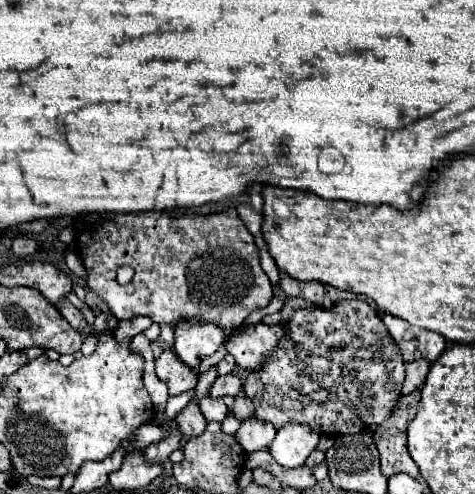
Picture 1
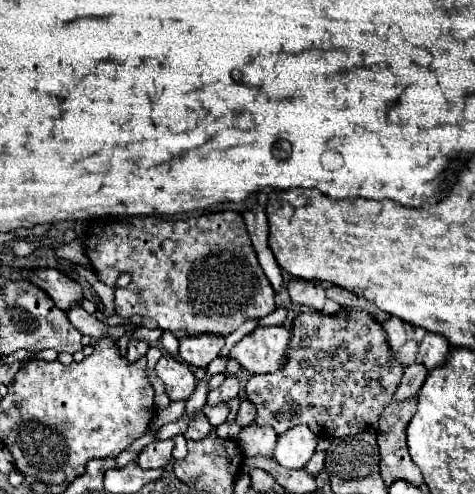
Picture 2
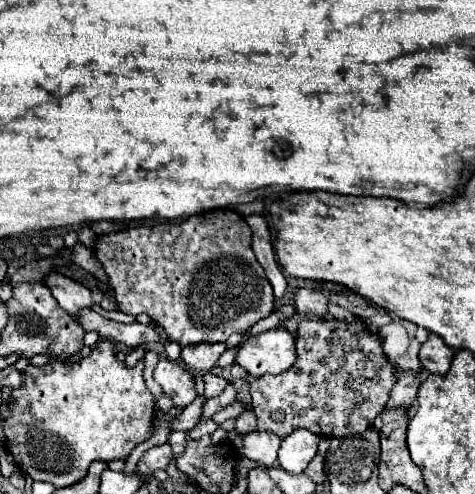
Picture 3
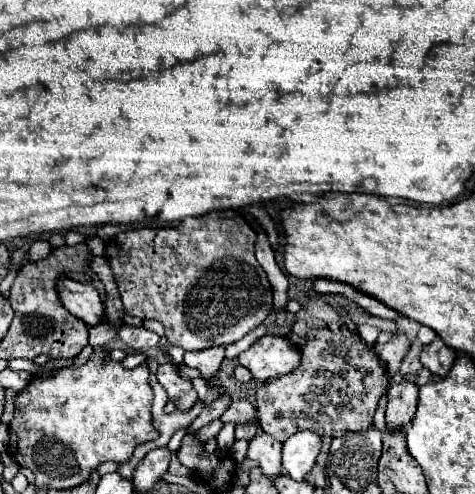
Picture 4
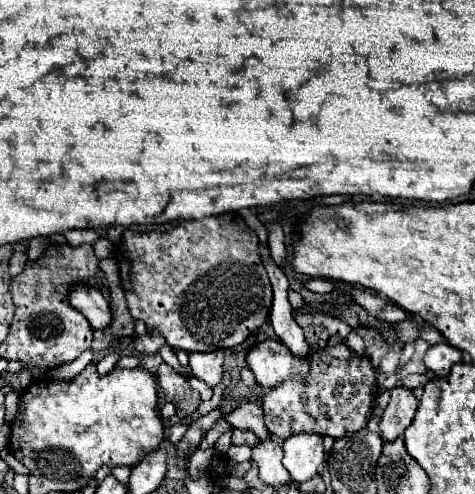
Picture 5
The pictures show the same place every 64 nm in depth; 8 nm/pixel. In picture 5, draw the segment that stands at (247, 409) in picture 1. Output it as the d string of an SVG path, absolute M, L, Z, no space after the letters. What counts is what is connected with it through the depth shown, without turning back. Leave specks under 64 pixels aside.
M232 430L232 444L234 446L248 444L250 448L254 448L258 444L258 438L252 432L248 432L248 430Z

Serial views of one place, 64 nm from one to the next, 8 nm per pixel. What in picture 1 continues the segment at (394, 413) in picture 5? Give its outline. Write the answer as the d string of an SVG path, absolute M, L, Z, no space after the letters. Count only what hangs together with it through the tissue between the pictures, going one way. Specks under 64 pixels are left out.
M416 358L414 362L406 364L406 380L402 386L402 394L410 394L414 390L420 390L426 380L428 370L430 370L430 362L424 358Z

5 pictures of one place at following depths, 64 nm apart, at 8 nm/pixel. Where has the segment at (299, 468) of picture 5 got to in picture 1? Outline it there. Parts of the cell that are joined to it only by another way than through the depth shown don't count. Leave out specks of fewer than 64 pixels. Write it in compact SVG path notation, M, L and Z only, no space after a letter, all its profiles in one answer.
M286 424L276 432L276 438L268 450L278 464L286 468L296 468L306 462L318 440L320 436L312 432L306 424Z

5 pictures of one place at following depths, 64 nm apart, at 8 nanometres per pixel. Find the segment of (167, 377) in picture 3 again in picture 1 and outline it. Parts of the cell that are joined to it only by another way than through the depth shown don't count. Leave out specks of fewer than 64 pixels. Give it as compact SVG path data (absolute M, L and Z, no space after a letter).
M164 348L156 360L156 374L164 384L168 384L170 396L180 396L192 390L198 382L198 374L190 370L170 348Z

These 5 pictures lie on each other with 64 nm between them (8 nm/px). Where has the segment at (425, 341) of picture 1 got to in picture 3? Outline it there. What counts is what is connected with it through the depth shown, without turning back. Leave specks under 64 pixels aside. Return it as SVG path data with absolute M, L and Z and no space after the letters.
M430 334L420 348L420 362L430 374L440 374L440 376L446 374L452 358L454 358L454 350L446 346L438 334Z

